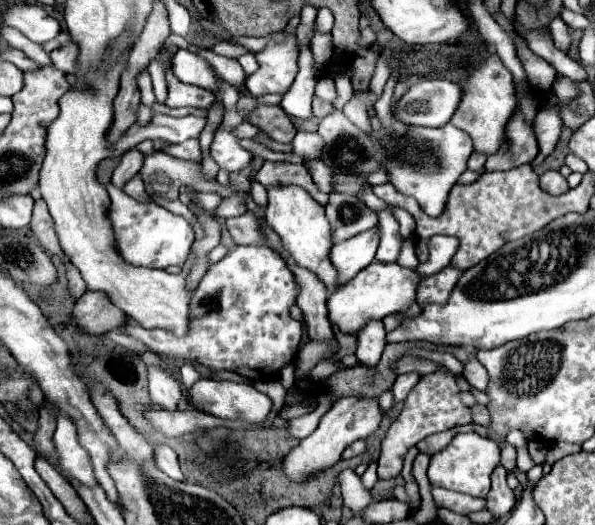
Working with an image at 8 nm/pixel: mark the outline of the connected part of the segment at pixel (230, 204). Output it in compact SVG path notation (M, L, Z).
M226 198L214 214L222 218L230 218L230 216L240 216L244 212L246 212L246 204L242 202L242 198Z

